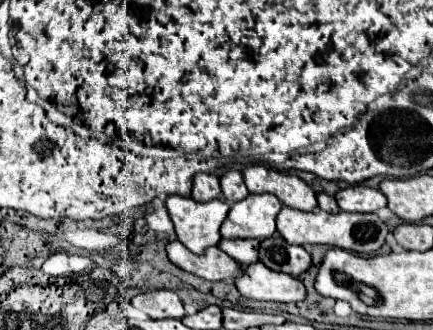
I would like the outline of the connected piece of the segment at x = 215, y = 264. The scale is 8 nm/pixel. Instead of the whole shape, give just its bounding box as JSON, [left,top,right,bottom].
[166,240,242,282]

